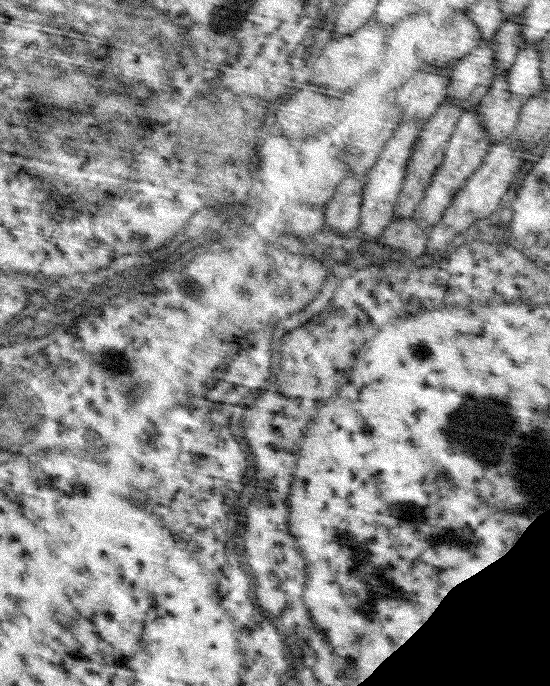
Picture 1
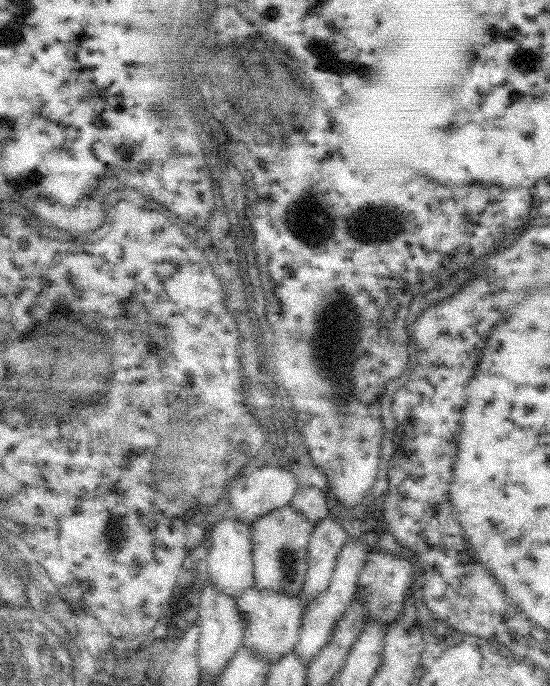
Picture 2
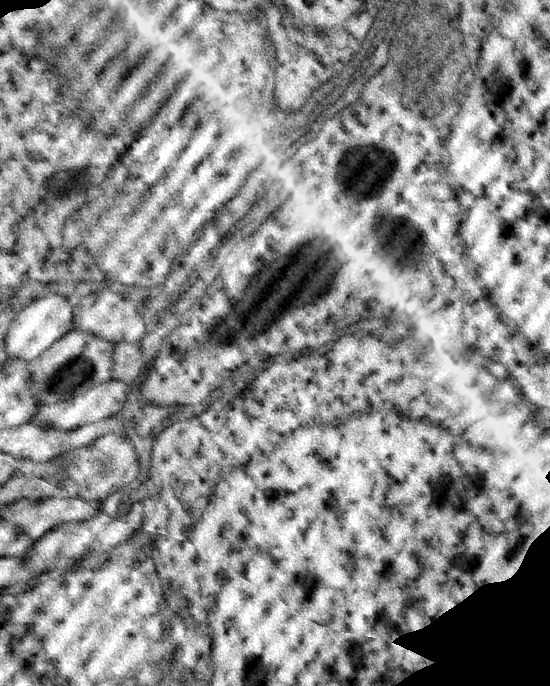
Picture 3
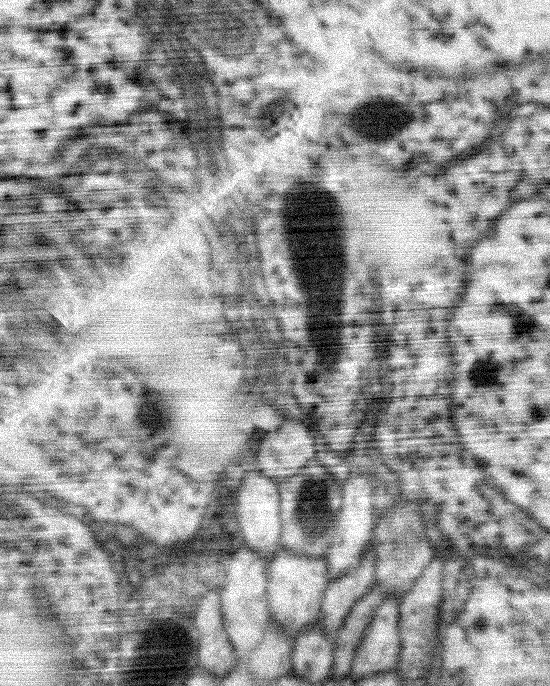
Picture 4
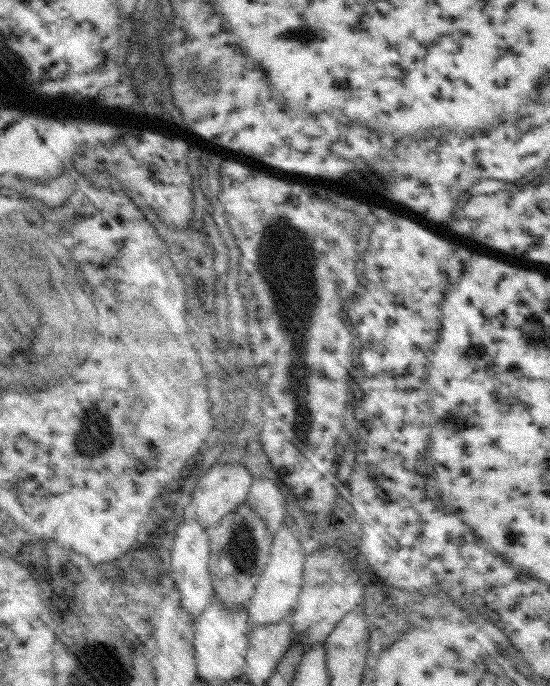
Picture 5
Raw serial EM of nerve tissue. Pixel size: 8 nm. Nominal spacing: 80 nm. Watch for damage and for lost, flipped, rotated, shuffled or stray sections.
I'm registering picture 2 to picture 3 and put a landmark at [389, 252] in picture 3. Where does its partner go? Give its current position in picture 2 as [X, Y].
[395, 233]

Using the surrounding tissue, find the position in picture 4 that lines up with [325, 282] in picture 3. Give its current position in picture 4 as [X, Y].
[333, 216]

